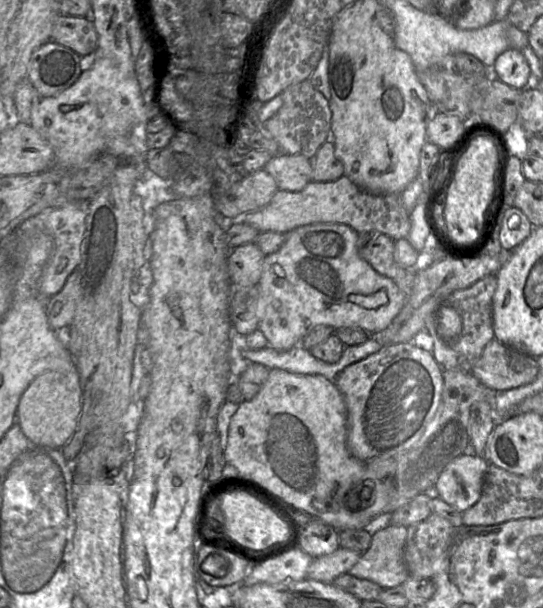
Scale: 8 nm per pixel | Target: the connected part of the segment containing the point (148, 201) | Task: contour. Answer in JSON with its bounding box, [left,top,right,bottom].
[133,168,175,235]

